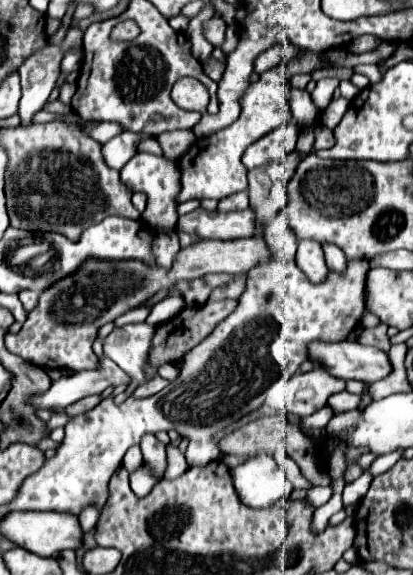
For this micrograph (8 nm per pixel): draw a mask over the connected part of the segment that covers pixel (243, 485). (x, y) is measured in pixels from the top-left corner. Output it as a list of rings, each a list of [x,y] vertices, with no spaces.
[[[260,455],[231,470],[234,487],[242,503],[254,509],[266,509],[284,497],[290,497],[292,485],[272,457]]]

